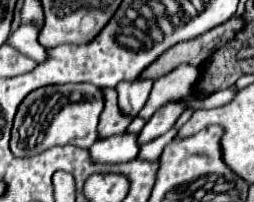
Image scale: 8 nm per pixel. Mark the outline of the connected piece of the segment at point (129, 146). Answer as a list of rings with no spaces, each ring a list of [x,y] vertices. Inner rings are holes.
[[[118,134],[98,140],[92,148],[88,148],[88,152],[94,164],[122,164],[136,158],[138,144],[134,134]]]

